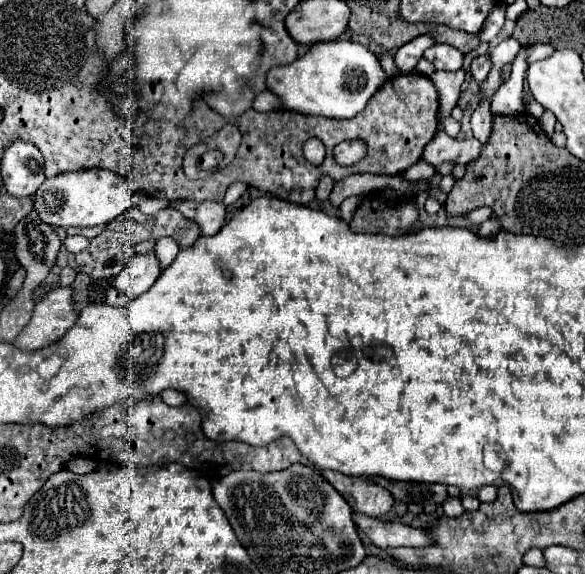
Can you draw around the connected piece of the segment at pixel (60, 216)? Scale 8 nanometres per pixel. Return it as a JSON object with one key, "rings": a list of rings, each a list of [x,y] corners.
{"rings":[[[101,168],[77,170],[59,174],[55,178],[45,180],[33,196],[35,210],[39,218],[51,226],[99,226],[117,218],[121,212],[131,208],[133,184],[127,178]]]}

